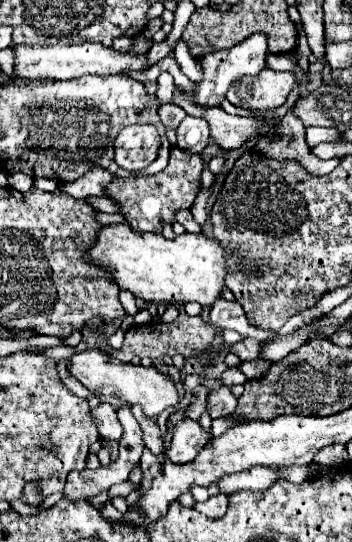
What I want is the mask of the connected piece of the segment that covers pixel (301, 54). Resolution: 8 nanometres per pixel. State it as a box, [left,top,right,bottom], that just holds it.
[296,32,312,72]

